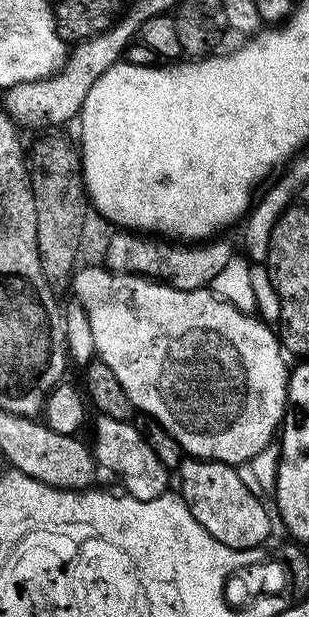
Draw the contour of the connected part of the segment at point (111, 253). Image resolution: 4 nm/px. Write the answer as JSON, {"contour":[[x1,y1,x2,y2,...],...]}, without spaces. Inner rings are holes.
{"contour":[[119,230,114,234,116,236,107,244,105,261,112,273,130,272,132,276,145,276,177,290,207,288,233,257,231,244,224,238,212,238,192,244,163,238,159,240,160,244,155,244,156,237,151,234,136,234,131,230]]}

